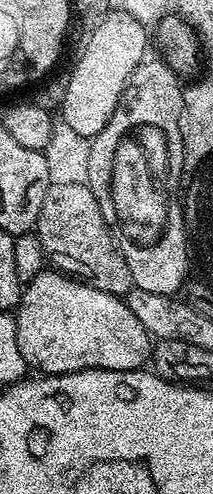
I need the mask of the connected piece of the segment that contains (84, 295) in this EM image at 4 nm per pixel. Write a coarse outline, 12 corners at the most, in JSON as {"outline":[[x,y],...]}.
{"outline":[[61,271],[23,288],[16,339],[42,375],[141,369],[122,297]]}

